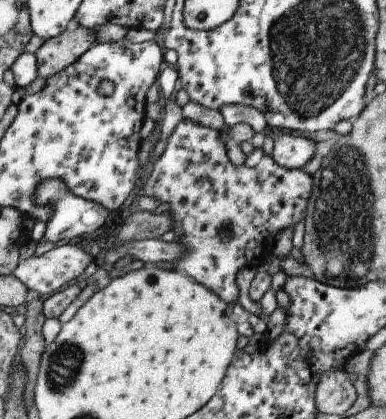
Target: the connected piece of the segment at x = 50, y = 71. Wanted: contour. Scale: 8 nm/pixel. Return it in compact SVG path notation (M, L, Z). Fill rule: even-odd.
M81 25L73 32L65 30L56 37L47 39L35 53L38 75L47 79L56 76L81 58L95 42L94 28L86 29Z

